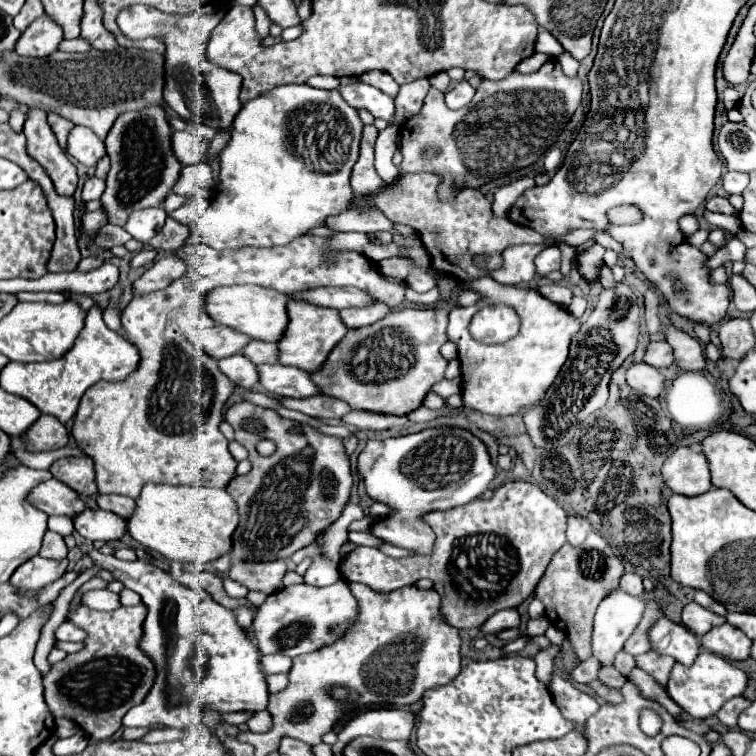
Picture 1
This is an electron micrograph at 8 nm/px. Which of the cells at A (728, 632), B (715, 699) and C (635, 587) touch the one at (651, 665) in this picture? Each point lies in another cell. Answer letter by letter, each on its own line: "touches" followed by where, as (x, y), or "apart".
A: apart
B: touches (670, 674)
C: apart

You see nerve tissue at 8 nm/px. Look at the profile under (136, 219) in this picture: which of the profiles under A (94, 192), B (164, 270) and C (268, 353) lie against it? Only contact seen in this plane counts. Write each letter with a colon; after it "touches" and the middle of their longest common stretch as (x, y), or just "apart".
A: apart
B: apart
C: apart

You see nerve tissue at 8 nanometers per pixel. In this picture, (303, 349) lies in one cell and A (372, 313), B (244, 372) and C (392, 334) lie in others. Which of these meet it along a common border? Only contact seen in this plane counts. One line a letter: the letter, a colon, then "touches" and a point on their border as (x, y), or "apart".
A: touches (341, 320)
B: apart
C: touches (330, 352)

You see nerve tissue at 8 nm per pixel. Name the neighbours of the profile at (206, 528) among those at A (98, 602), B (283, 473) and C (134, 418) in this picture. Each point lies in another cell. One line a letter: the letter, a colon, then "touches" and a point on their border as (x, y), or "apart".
A: apart
B: touches (237, 514)
C: touches (178, 484)

